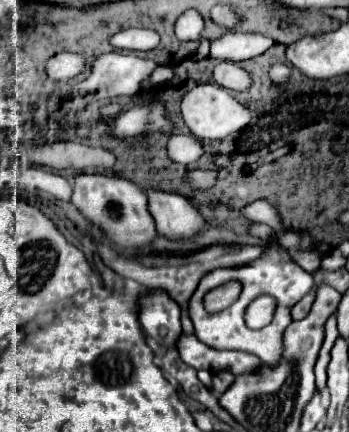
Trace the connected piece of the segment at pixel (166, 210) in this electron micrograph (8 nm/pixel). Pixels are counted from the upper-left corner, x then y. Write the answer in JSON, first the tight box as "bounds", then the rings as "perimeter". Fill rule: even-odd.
{"bounds":[146,190,206,238],"perimeter":[[[146,190],[148,210],[156,222],[156,230],[168,238],[190,238],[206,228],[200,212],[180,194],[164,190]]]}

